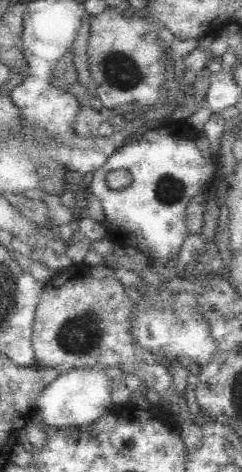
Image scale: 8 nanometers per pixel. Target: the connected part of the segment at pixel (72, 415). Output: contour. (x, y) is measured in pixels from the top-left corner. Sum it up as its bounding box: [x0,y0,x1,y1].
[35,369,113,428]

